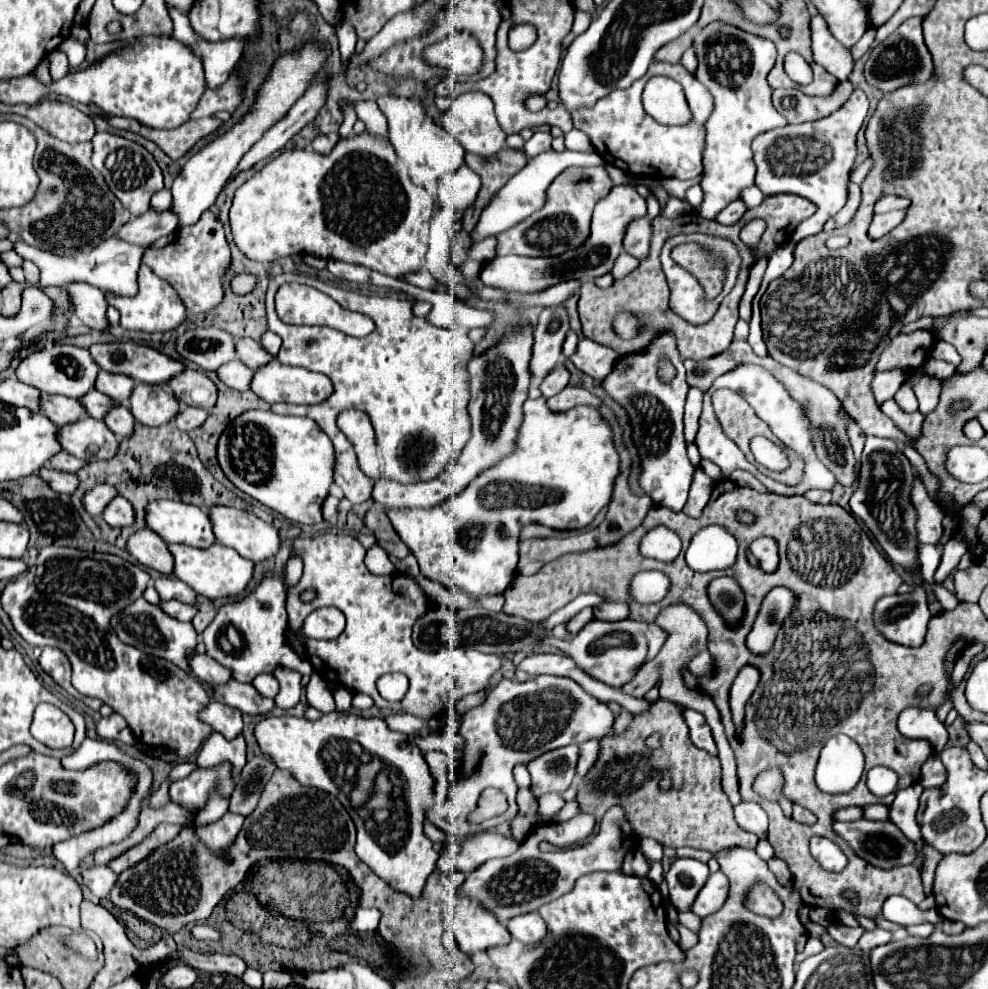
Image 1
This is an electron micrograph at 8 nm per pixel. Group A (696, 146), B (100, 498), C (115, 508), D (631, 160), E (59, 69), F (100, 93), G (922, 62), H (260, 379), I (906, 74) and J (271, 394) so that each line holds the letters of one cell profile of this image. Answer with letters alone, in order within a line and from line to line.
A D
B
C
E
F
G I
H J

